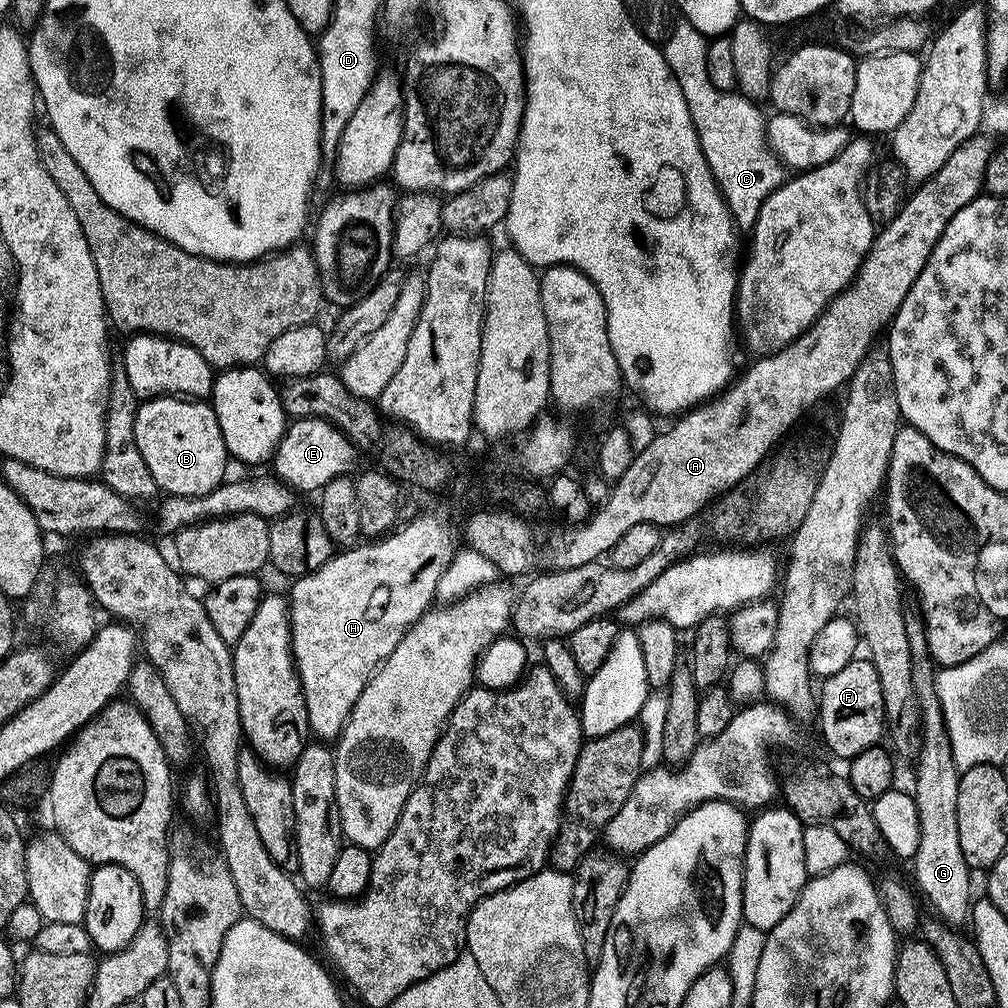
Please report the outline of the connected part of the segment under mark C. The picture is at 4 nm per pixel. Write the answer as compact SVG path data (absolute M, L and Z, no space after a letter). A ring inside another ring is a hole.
M680 22L663 42L662 51L682 90L682 98L686 98L702 154L706 154L706 162L730 210L732 223L741 233L748 234L756 224L762 202L784 183L786 169L768 146L766 116L760 113L761 105L747 100L739 91L718 90L714 82L710 82L710 74L706 74L708 42L709 37L701 34L693 24Z

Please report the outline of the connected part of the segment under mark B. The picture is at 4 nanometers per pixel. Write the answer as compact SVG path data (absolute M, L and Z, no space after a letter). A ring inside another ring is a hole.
M153 396L136 409L134 438L138 452L161 493L204 496L225 479L230 457L211 403L200 398Z

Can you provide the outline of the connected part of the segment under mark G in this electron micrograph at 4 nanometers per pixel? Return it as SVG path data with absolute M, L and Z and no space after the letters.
M908 610L905 611L904 617L906 638L910 638L914 690L920 703L920 751L918 753L920 765L916 768L916 788L914 787L920 823L920 842L914 857L917 884L915 887L923 903L928 903L944 924L967 925L970 920L968 895L972 892L973 873L962 854L962 842L958 842L958 782L961 769L957 768L954 762L946 722L938 702L937 669L934 667L931 654L928 653L928 631L924 629L923 615L919 611Z

